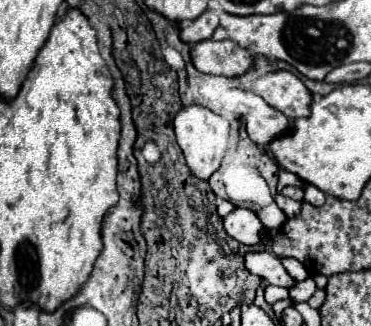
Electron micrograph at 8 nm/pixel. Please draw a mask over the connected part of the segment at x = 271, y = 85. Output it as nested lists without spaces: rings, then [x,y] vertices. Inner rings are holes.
[[[276,70],[258,76],[252,82],[252,90],[290,120],[310,116],[312,94],[304,82],[288,70]]]

